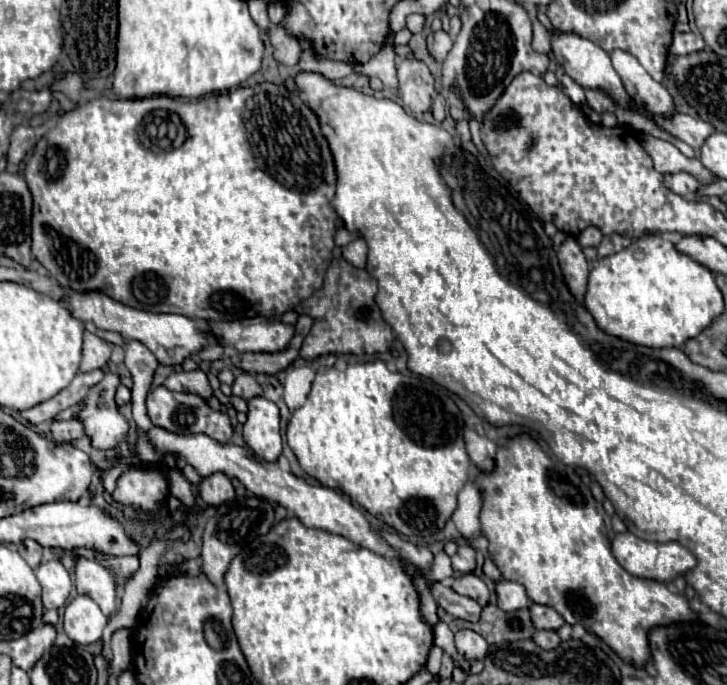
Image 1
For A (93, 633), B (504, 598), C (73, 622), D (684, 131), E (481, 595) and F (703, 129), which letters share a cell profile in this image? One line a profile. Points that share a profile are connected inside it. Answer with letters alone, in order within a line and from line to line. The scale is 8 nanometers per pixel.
A C
B
D F
E

